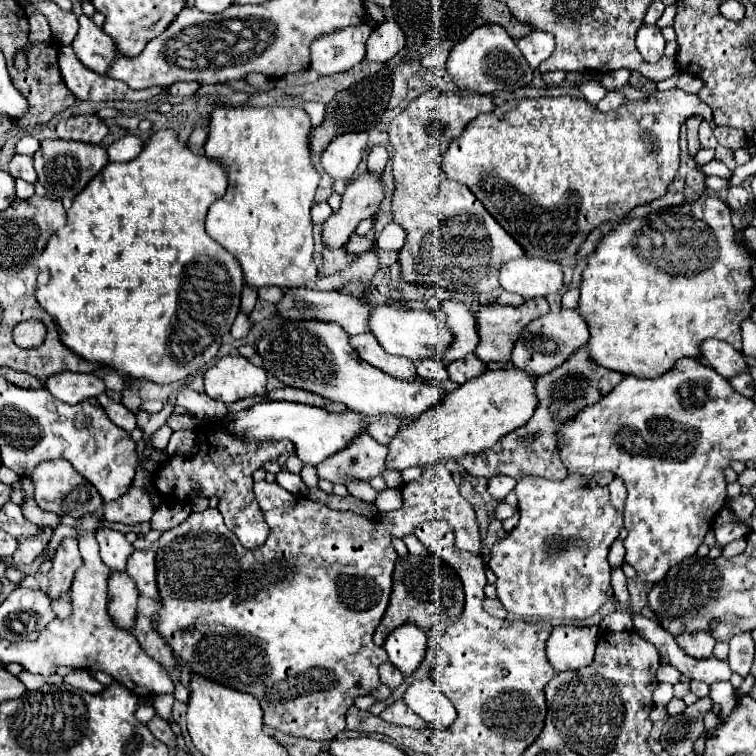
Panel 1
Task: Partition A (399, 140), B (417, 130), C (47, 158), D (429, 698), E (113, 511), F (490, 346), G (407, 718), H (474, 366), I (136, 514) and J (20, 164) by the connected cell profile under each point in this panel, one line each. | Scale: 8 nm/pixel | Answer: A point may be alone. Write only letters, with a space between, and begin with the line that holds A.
A B
C
D
E I
F
G
H
J

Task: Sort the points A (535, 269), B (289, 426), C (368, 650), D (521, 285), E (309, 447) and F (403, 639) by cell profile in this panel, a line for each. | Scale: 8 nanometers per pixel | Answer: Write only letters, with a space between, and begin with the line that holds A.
A D
B E
C
F

